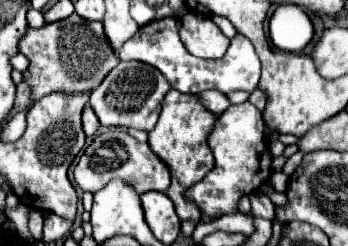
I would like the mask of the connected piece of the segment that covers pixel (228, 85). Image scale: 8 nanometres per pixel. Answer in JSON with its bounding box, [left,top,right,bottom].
[119,16,261,94]

